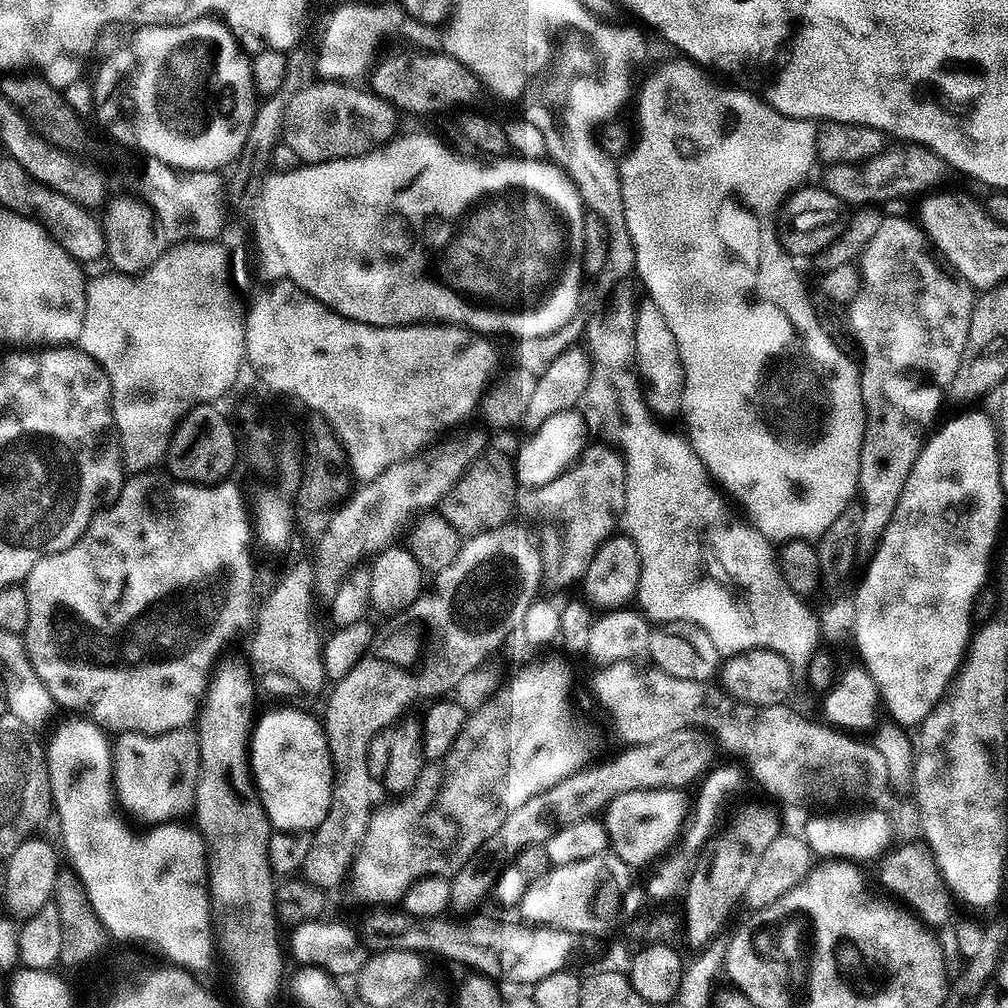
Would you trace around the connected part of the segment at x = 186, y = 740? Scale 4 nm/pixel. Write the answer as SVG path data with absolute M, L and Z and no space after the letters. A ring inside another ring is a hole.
M177 728L175 732L163 732L157 736L143 736L140 732L121 732L115 737L114 743L112 744L112 762L110 767L112 770L112 786L114 789L115 803L119 805L129 817L132 815L134 819L141 820L144 826L155 826L158 824L176 822L184 818L187 812L189 815L189 813L195 809L196 783L200 777L200 741L197 740L195 731L189 730L188 728Z

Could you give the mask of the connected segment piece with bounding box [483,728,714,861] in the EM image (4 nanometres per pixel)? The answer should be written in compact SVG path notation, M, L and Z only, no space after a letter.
M683 728L649 744L625 747L625 752L613 760L594 768L586 766L570 778L562 778L562 782L550 786L550 790L534 794L530 802L506 814L506 822L502 822L502 826L498 826L495 834L485 842L483 851L500 852L502 859L511 861L528 847L544 845L557 828L599 817L611 800L618 798L618 794L651 788L687 789L687 784L695 785L713 767L712 748L714 752L714 744L708 733L699 728Z

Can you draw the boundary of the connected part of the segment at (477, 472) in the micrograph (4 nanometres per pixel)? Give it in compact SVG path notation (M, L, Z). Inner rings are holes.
M500 452L477 455L472 465L460 475L458 482L440 499L438 511L454 526L461 537L477 536L509 523L508 515L513 515L518 495L516 470L511 459Z

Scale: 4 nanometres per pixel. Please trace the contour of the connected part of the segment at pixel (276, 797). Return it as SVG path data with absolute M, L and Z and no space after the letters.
M276 708L255 721L250 767L269 825L281 832L311 833L330 810L332 759L324 725L300 708Z

